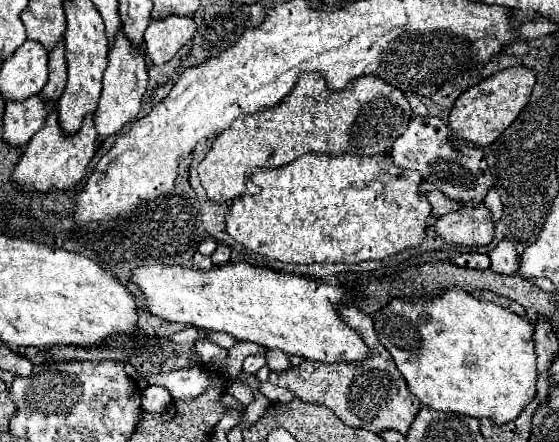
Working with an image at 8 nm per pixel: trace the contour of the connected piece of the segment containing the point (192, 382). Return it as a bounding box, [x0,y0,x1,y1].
[137,366,220,400]

